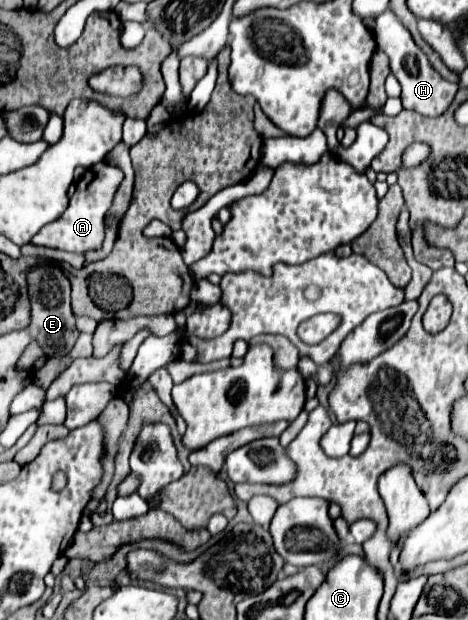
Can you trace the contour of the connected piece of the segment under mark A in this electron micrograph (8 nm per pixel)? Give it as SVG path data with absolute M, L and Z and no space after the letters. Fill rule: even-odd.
M105 161L91 165L85 171L85 175L79 179L77 189L75 189L65 213L61 217L57 217L55 221L51 221L49 225L45 225L33 237L33 243L45 245L45 247L57 247L57 249L65 249L65 251L75 251L75 253L87 253L89 249L101 247L103 229L105 229L103 219L105 219L105 213L109 211L109 207L113 203L113 195L115 195L121 181L123 181L121 169L117 169Z

